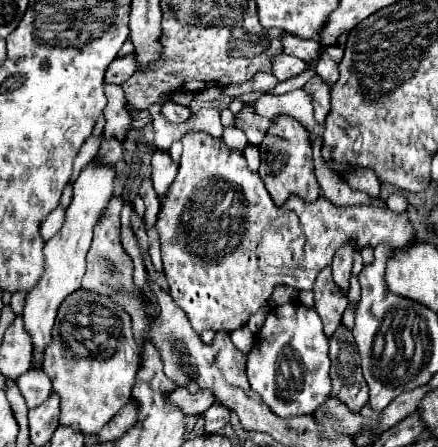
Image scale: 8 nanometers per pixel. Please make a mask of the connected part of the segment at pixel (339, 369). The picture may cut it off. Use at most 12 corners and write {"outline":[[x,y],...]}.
{"outline":[[353,330],[329,340],[333,394],[359,410],[369,398]]}

